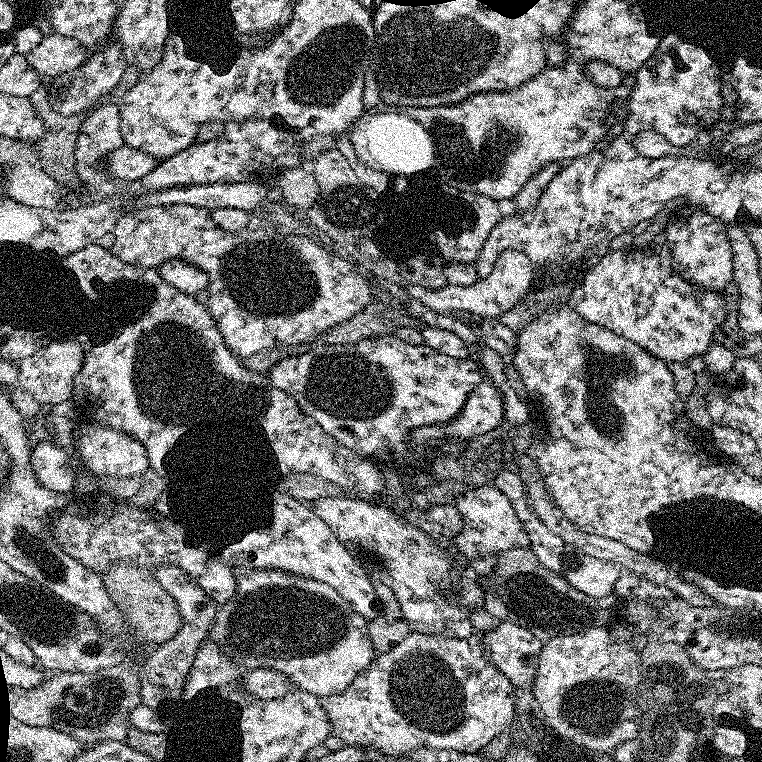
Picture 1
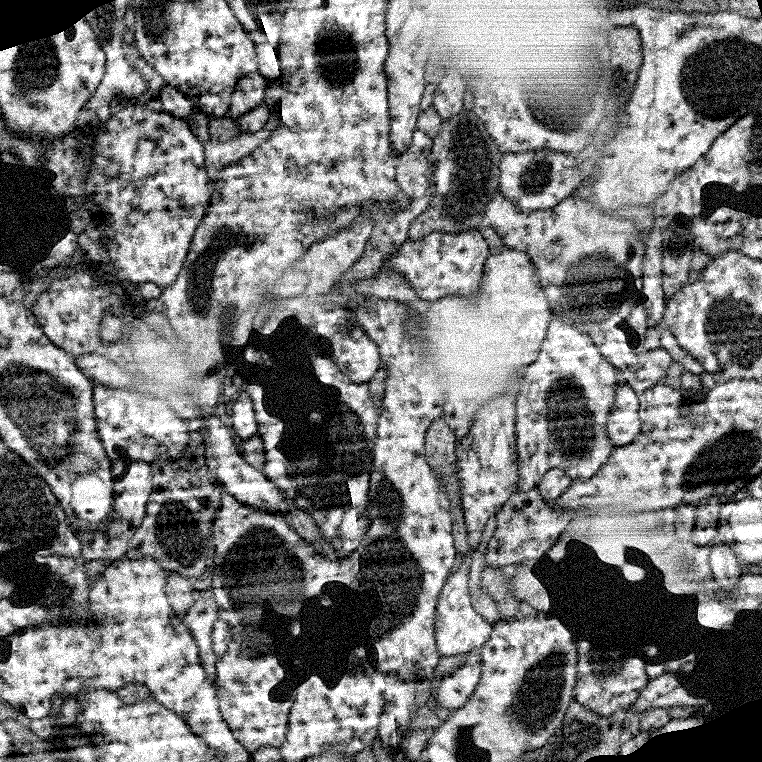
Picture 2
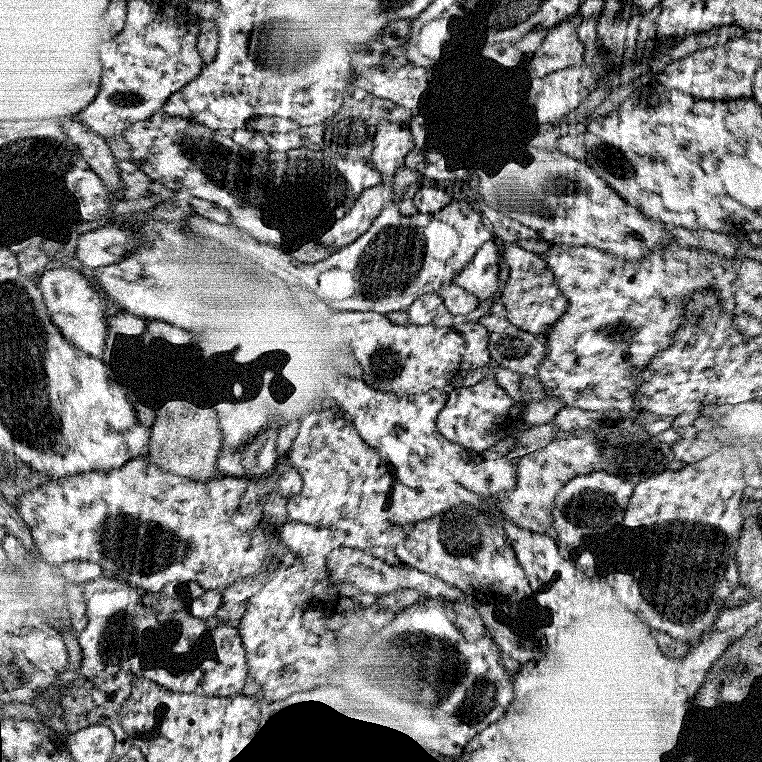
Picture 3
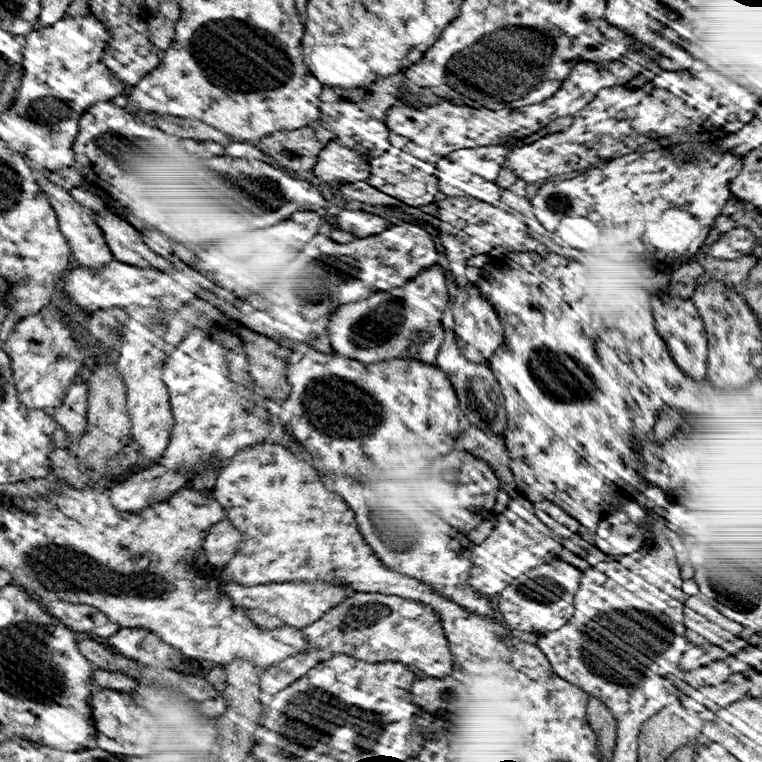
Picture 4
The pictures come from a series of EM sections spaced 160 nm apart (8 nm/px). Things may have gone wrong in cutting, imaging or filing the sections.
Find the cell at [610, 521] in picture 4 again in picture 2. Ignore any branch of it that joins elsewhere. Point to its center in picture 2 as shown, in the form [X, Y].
[447, 99]

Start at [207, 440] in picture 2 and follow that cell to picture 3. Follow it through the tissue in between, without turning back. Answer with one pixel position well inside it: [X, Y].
[372, 202]

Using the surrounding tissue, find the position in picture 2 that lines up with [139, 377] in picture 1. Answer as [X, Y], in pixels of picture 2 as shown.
[379, 631]

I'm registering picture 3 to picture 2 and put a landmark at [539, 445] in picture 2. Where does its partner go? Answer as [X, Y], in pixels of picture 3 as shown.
[326, 465]

